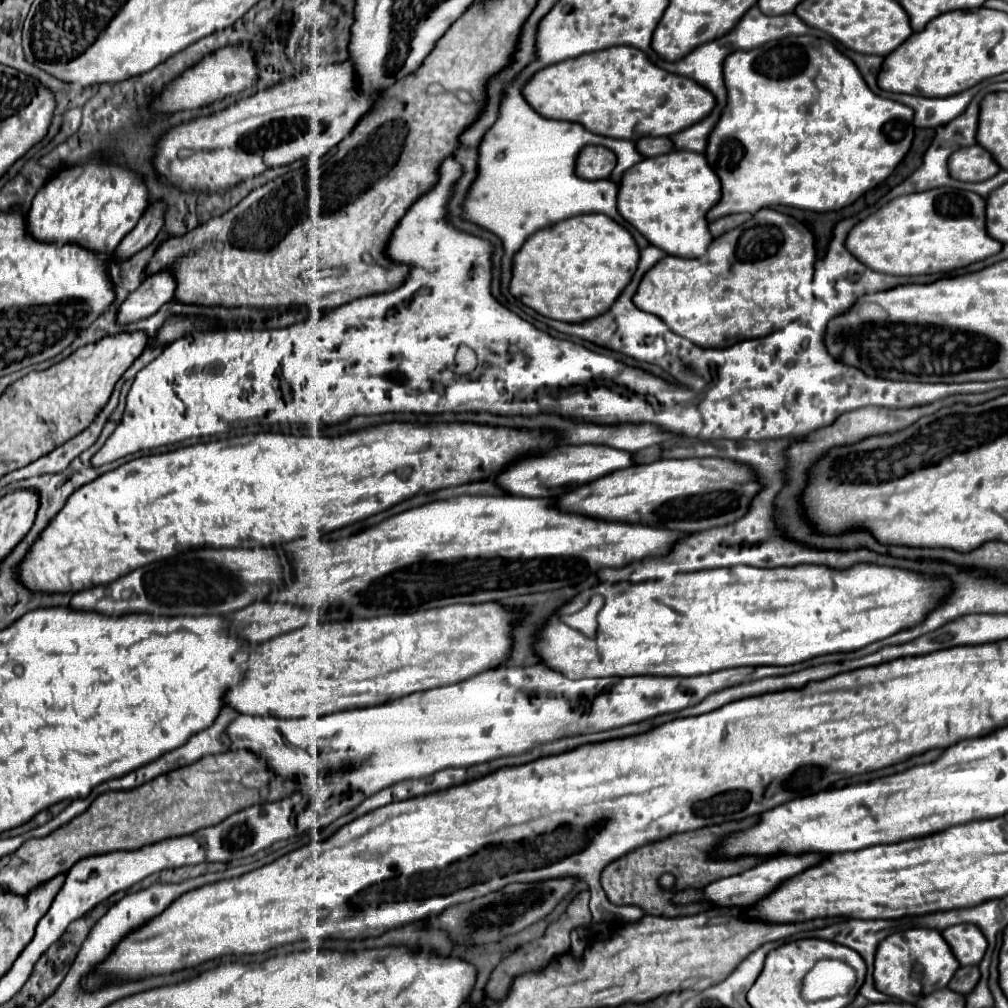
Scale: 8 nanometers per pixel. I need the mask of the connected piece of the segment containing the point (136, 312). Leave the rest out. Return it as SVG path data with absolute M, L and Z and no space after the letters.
M168 271L146 277L144 283L136 291L132 291L126 297L126 301L118 307L116 323L124 327L154 315L164 303L172 301L174 289L176 289L176 281Z

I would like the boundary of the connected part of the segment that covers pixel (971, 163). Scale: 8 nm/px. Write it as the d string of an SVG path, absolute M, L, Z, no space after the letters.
M980 145L960 147L948 157L948 173L956 181L986 181L998 171L998 163Z

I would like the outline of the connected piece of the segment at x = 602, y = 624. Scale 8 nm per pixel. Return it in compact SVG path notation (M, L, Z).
M796 565L796 567L776 567L776 569L758 569L758 567L726 567L726 569L708 569L708 571L694 571L694 573L676 573L668 579L650 579L650 581L640 581L640 583L614 583L614 585L604 585L604 583L598 583L594 587L594 591L602 593L606 603L602 607L602 613L598 615L598 631L596 631L596 637L594 639L586 639L584 633L568 627L566 623L560 621L560 617L566 617L566 615L572 614L561 614L552 615L548 617L548 621L542 625L540 633L536 635L536 641L534 641L534 653L540 657L540 661L548 667L548 669L554 669L558 673L562 673L564 677L568 679L584 679L584 677L628 677L628 675L676 675L676 677L690 677L690 675L704 675L704 673L714 673L714 671L722 671L722 669L730 669L730 667L742 667L742 665L794 665L794 663L802 663L806 659L812 659L812 657L818 657L818 655L826 655L826 653L840 653L840 651L856 651L860 647L866 647L874 641L880 641L880 639L886 639L888 635L894 635L896 631L902 631L904 627L914 627L916 623L922 623L924 621L924 615L928 615L928 611L932 611L932 607L936 607L936 603L940 603L940 599L944 599L944 595L948 593L948 587L950 587L950 581L948 579L932 579L930 575L922 575L922 573L912 573L912 571L904 571L904 569L892 569L892 567L880 567L880 565L854 565L846 571L836 571L836 569L830 569L830 567L822 567L822 565Z

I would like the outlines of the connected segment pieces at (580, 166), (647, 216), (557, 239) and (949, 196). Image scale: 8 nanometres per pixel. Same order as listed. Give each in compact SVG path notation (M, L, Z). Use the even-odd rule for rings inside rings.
M600 145L584 147L576 157L576 175L582 179L608 179L616 167L616 155Z
M672 151L648 157L630 167L618 185L618 213L634 225L652 245L668 255L696 257L704 255L712 235L706 213L720 199L720 179L708 167L702 153Z
M578 215L564 219L562 223L554 223L552 227L536 231L512 257L512 281L510 281L510 293L520 299L526 307L532 307L544 317L566 321L566 323L578 323L590 317L600 315L604 309L608 309L620 291L628 285L632 279L636 265L638 265L638 247L632 239L632 235L614 223L606 215ZM548 283L568 283L568 291L560 293L560 301L550 305L550 293Z
M930 189L888 201L846 235L846 249L872 271L888 275L944 273L996 255L1002 245L986 233L986 201L972 191Z

